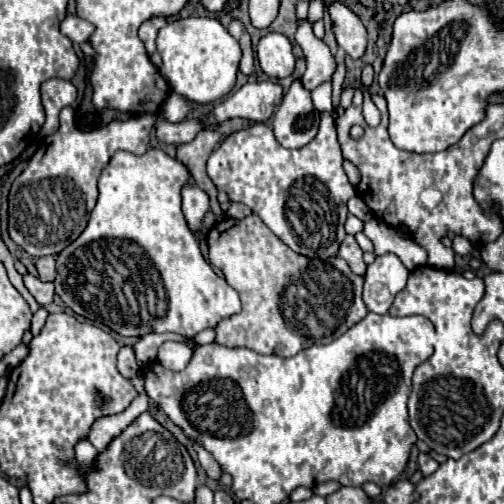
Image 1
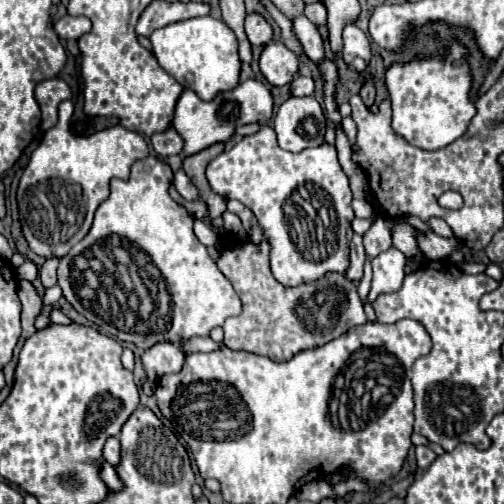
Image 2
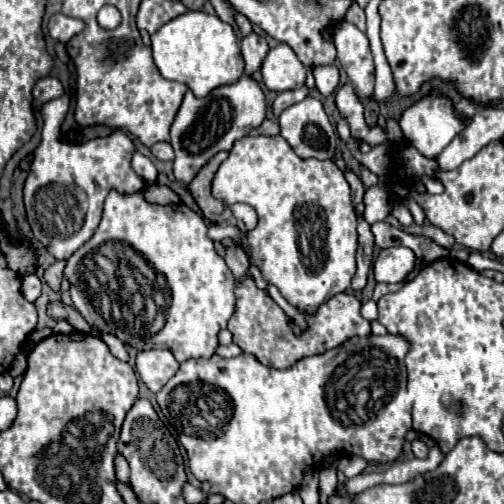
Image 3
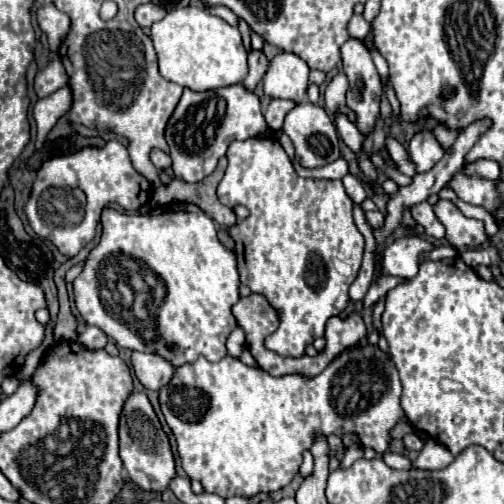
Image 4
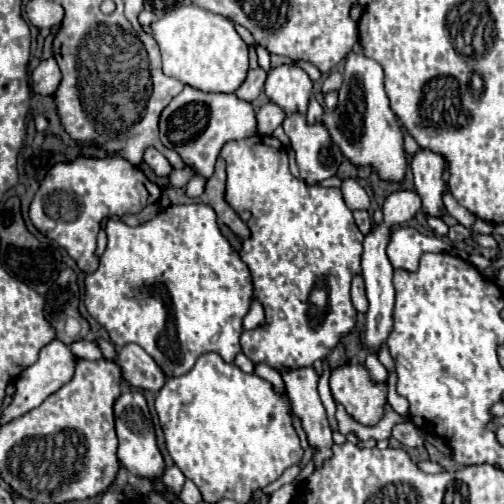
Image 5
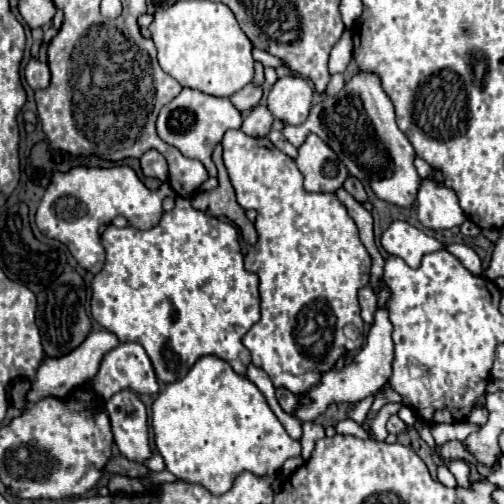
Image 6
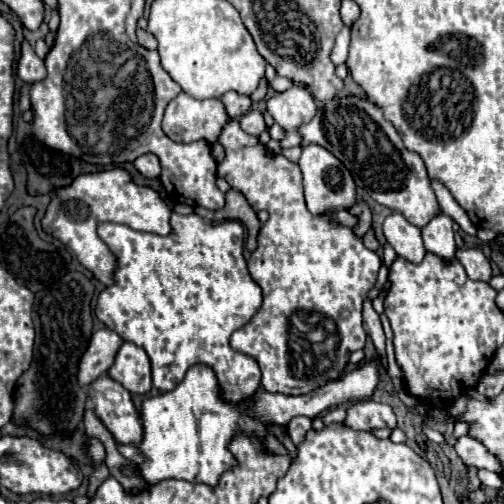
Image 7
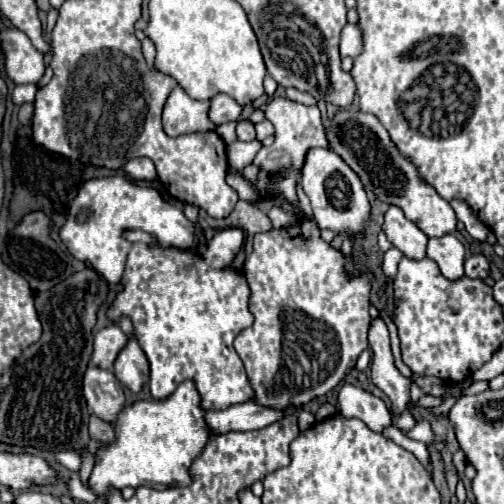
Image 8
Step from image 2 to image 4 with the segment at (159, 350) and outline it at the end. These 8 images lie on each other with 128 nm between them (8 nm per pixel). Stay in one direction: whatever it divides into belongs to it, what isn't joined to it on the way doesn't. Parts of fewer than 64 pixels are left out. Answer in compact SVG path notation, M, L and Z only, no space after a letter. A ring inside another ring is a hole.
M132 352L130 356L132 368L140 384L148 390L160 390L166 386L174 374L174 366L160 358L158 354L146 354L146 352Z

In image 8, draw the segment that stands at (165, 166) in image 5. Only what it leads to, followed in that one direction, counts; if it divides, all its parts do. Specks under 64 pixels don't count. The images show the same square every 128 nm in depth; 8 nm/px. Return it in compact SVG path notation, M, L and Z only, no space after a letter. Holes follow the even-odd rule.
M134 158L134 160L128 160L122 170L132 176L134 180L154 180L156 178L156 168L154 168L154 162L150 158Z

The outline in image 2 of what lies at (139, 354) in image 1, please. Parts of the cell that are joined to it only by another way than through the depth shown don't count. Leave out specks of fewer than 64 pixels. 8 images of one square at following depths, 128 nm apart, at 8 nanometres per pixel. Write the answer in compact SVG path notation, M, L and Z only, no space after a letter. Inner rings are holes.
M192 338L182 346L182 350L186 354L190 354L190 352L212 352L218 348L220 348L220 344L216 344L212 338Z

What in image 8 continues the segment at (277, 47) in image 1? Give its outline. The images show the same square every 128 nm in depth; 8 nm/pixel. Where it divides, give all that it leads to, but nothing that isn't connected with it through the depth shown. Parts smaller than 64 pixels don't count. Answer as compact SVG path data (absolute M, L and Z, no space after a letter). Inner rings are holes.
M274 96L266 104L264 116L274 124L276 140L272 146L262 148L252 162L254 166L260 168L256 182L250 182L242 174L230 174L226 180L232 188L236 188L240 200L246 200L254 206L258 206L264 198L276 198L280 202L288 202L292 206L298 206L296 186L300 182L300 172L302 172L302 166L306 160L306 152L310 148L318 148L318 146L326 148L328 146L324 126L322 126L322 118L320 118L320 110L316 106L304 106L304 104L292 102L288 98Z

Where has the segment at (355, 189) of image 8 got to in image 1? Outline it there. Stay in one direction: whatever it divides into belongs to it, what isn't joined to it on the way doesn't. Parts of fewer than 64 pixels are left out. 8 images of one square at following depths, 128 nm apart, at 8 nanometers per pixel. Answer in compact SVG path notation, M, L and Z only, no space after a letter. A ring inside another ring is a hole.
M294 80L282 104L274 114L274 134L284 148L302 148L314 140L320 124L320 112L312 106L310 92Z

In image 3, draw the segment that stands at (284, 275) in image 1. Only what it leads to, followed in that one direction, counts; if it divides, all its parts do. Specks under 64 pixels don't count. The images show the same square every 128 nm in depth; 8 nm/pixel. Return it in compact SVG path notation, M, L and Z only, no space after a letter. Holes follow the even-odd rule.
M244 276L244 284L236 286L236 310L228 322L228 330L234 334L234 344L238 344L246 354L252 354L264 366L286 370L306 356L324 354L332 348L342 346L354 336L360 338L370 334L370 322L360 314L360 300L346 292L336 294L326 304L322 304L316 316L306 316L306 322L310 324L310 330L302 332L302 336L296 338L292 332L294 322L264 290L256 288L250 276Z

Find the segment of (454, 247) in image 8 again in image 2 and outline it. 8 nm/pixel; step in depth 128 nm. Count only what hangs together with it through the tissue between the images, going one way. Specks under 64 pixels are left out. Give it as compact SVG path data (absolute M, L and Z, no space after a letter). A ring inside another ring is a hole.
M452 44L444 58L412 60L394 64L386 72L386 88L392 98L392 128L404 136L412 146L422 150L440 150L458 140L470 120L476 116L476 106L470 100L470 72L464 62L466 48Z

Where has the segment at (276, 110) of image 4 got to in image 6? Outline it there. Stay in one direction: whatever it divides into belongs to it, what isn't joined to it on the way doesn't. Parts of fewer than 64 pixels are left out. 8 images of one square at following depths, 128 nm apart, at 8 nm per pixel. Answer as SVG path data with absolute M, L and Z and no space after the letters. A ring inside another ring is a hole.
M256 106L256 108L252 108L250 114L244 116L240 130L248 136L268 136L272 122L274 122L274 118L272 118L270 110L266 106Z

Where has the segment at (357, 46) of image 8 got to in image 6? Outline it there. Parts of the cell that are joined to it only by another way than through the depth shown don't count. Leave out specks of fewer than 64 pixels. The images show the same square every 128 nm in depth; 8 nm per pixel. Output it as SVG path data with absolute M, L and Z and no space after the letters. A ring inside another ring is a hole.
M346 30L330 52L330 62L328 62L330 74L346 72L346 66L350 60L352 60L352 38L350 38L350 30Z

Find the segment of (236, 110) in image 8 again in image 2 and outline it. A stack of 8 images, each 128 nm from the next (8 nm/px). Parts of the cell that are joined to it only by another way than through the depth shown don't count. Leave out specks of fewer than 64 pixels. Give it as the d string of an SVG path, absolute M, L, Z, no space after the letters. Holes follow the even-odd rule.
M250 14L246 16L246 36L252 46L266 46L272 42L272 28L262 16Z

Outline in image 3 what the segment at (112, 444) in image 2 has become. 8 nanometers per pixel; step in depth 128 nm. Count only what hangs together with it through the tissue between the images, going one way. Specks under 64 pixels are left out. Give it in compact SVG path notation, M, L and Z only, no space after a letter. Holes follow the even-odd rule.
M122 454L116 456L116 476L118 476L120 482L130 486L130 470L128 470L128 462L126 462L126 458Z

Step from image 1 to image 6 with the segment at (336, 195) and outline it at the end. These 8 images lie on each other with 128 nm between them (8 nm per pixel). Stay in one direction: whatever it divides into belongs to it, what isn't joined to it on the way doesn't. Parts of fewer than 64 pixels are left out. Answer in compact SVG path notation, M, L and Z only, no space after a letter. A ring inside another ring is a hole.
M228 130L222 138L224 166L236 190L242 208L258 210L256 232L258 242L248 248L244 266L260 278L262 318L254 324L242 344L252 354L252 364L262 368L276 388L286 388L296 396L316 386L324 372L330 372L340 356L360 348L362 340L348 340L344 326L354 324L360 332L364 322L360 318L358 290L370 280L372 258L358 238L354 220L338 202L336 194L308 194L302 188L302 176L296 162L272 146L268 138L252 138L242 130Z

